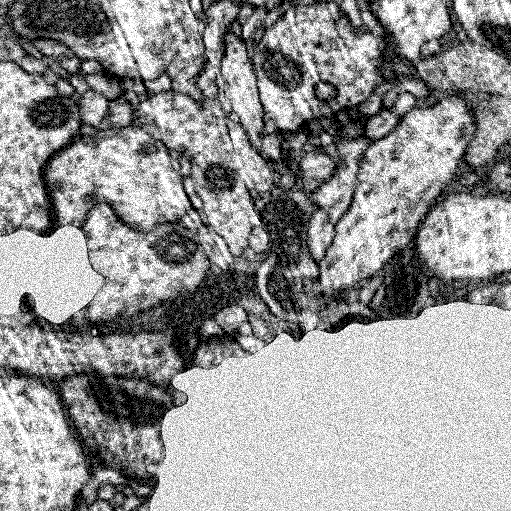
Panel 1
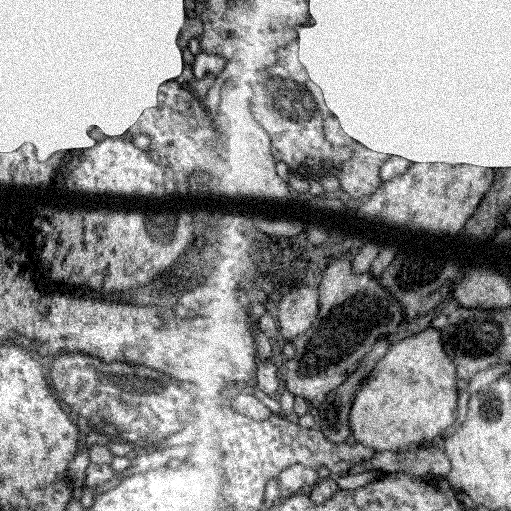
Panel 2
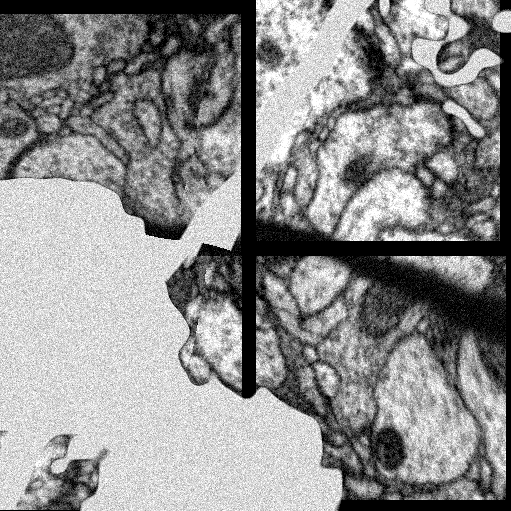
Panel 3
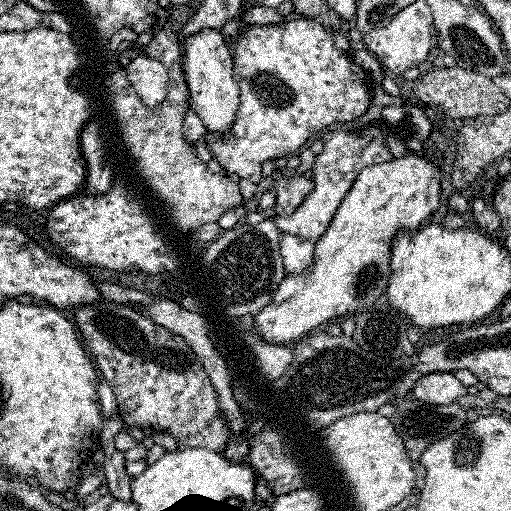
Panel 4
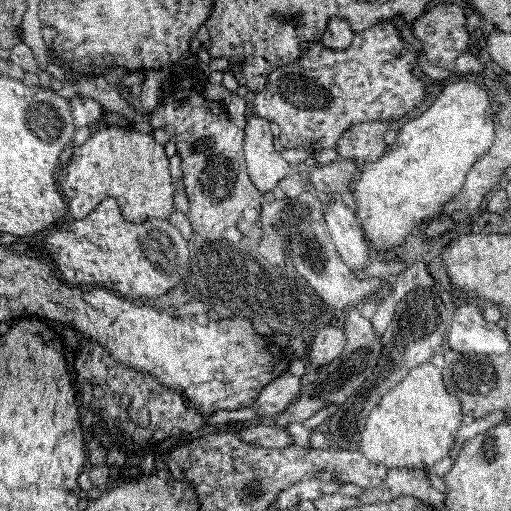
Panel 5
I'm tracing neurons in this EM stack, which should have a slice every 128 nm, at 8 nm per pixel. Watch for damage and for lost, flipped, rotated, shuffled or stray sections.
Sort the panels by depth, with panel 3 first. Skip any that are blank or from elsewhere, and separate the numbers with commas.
3, 4, 1, 2, 5

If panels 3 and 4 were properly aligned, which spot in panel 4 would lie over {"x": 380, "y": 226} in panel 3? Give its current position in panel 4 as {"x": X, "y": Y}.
{"x": 378, "y": 224}

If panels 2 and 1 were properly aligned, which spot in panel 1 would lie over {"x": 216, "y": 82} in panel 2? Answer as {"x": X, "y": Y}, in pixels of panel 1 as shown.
{"x": 218, "y": 38}

